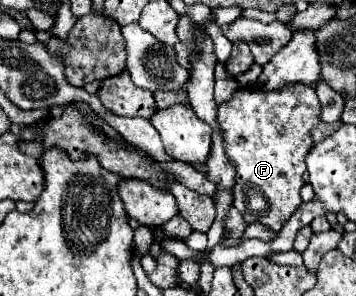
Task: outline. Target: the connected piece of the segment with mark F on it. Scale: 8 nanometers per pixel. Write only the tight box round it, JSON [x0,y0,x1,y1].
[219,86,321,232]

